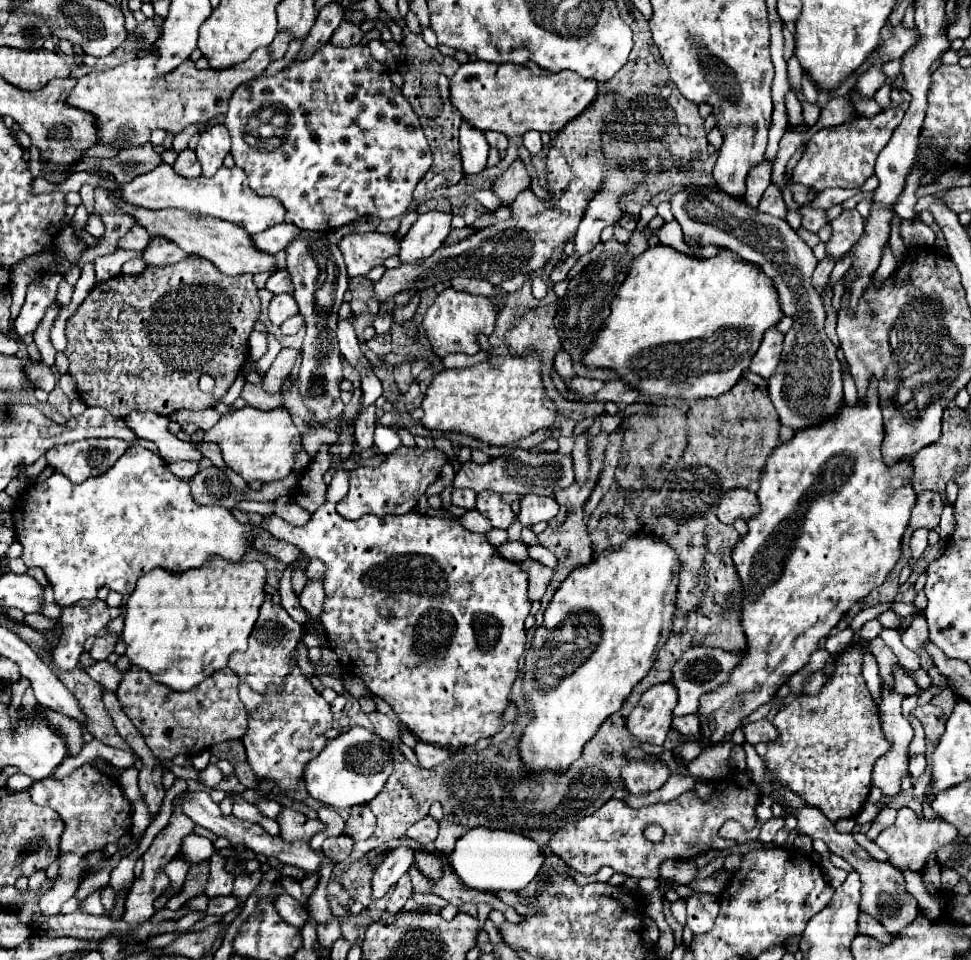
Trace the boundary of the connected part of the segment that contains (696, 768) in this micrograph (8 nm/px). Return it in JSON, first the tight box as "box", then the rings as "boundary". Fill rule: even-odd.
{"box":[688,728,745,781],"boundary":[[[738,728],[733,734],[732,739],[728,742],[720,743],[716,747],[708,747],[702,751],[700,757],[696,757],[688,769],[694,777],[702,777],[706,781],[718,781],[728,773],[728,757],[730,749],[735,745],[742,745],[745,742],[742,728]]]}

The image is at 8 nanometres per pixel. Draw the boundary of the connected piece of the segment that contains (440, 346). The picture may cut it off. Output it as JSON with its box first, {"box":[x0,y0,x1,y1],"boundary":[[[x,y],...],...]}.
{"box":[422,289,496,357],"boundary":[[[444,289],[436,297],[436,301],[428,307],[422,319],[422,327],[438,357],[446,357],[450,353],[474,355],[480,351],[478,335],[490,337],[496,327],[496,307],[490,303],[488,297],[470,295],[470,293],[456,291],[456,289]]]}

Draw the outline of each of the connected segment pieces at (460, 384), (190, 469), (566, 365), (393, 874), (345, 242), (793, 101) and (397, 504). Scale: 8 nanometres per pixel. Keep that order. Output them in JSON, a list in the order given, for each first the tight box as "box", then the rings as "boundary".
[{"box":[422,353,556,447],"boundary":[[[534,353],[528,357],[494,357],[474,367],[440,371],[422,399],[422,411],[422,427],[466,433],[494,447],[506,447],[538,429],[548,429],[556,419],[556,407],[544,395],[540,361]]]},{"box":[168,461,198,481],"boundary":[[[180,461],[180,463],[170,463],[168,469],[174,477],[188,481],[198,473],[198,463],[196,461]]]},{"box":[554,349,574,383],"boundary":[[[560,349],[558,353],[556,353],[556,359],[554,359],[554,367],[556,367],[556,371],[564,377],[564,381],[568,383],[570,381],[570,377],[574,375],[574,369],[572,369],[572,361],[570,361],[570,355],[564,351],[564,349]]]},{"box":[372,847,412,901],"boundary":[[[396,847],[386,855],[384,863],[372,875],[372,901],[382,899],[388,889],[398,883],[398,879],[410,869],[412,855],[412,847]]]},{"box":[338,233,400,277],"boundary":[[[352,233],[342,237],[338,247],[344,255],[348,277],[356,277],[356,275],[366,275],[376,265],[382,265],[388,257],[398,255],[400,241],[394,235]]]},{"box":[786,93,804,127],"boundary":[[[794,93],[786,95],[786,109],[788,109],[788,121],[792,127],[800,127],[804,125],[804,117],[802,117],[802,105],[798,101],[798,97]]]},{"box":[336,447,446,519],"boundary":[[[400,447],[394,453],[386,455],[386,461],[376,467],[358,467],[350,471],[350,491],[336,505],[336,511],[346,519],[360,519],[366,513],[372,515],[404,515],[416,509],[418,497],[426,493],[426,487],[434,483],[440,475],[442,465],[446,463],[446,455],[438,449],[422,451],[418,447]]]}]

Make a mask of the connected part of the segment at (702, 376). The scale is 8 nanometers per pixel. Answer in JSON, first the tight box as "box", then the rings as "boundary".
{"box":[582,245,784,399],"boundary":[[[656,245],[646,249],[642,255],[638,255],[634,259],[632,271],[628,273],[628,277],[624,279],[624,283],[620,285],[620,291],[616,293],[612,305],[610,305],[610,317],[604,323],[604,329],[600,331],[600,335],[594,341],[594,347],[582,357],[582,365],[590,367],[590,369],[612,369],[620,375],[620,379],[630,385],[632,389],[640,391],[646,397],[678,397],[678,399],[708,399],[708,397],[718,397],[726,391],[732,389],[732,385],[736,385],[742,377],[742,373],[748,369],[750,359],[754,357],[754,353],[760,347],[760,339],[764,337],[764,331],[768,327],[772,327],[772,323],[778,323],[784,317],[780,303],[778,303],[778,295],[776,289],[772,287],[772,281],[752,263],[746,263],[744,259],[740,259],[736,253],[730,253],[728,249],[720,249],[720,253],[712,259],[696,259],[690,255],[684,255],[672,247],[666,245]]]}

